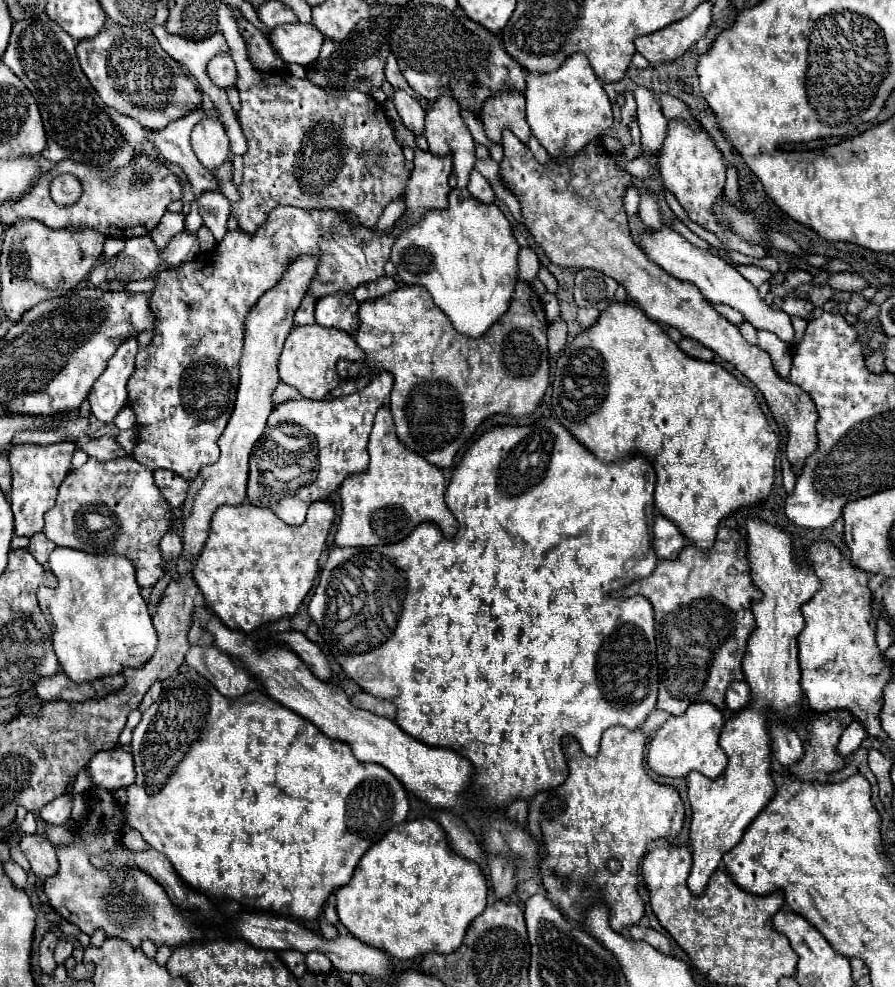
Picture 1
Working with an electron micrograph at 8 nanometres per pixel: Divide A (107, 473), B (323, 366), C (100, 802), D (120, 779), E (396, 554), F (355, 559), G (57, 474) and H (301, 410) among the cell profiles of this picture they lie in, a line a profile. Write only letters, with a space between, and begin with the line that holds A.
A
B
C
D
E F
G
H

